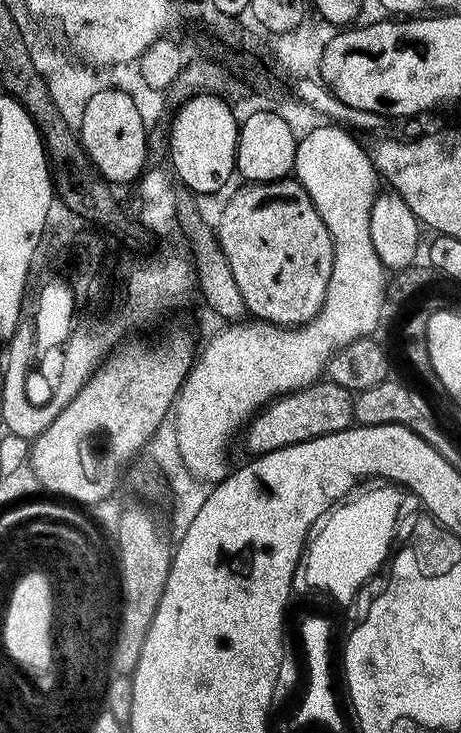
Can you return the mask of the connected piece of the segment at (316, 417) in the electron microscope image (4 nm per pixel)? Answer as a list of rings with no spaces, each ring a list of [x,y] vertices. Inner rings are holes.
[[[321,379],[307,388],[297,392],[288,392],[278,396],[271,404],[265,404],[243,429],[244,444],[252,451],[253,457],[265,452],[282,450],[286,446],[294,446],[302,442],[310,442],[314,438],[322,438],[326,434],[338,434],[342,430],[353,427],[354,394],[334,381]]]

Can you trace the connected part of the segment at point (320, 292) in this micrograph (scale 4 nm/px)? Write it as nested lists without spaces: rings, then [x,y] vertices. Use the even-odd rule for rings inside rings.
[[[285,178],[282,180],[271,180],[265,184],[245,183],[244,188],[240,188],[224,204],[224,209],[220,212],[220,225],[216,224],[215,237],[220,241],[221,250],[224,251],[226,262],[229,263],[230,272],[237,283],[239,294],[245,300],[247,311],[255,319],[263,320],[266,324],[277,324],[280,328],[299,328],[302,324],[308,324],[318,314],[322,302],[326,298],[326,286],[330,286],[330,270],[334,266],[334,250],[332,249],[332,239],[330,230],[326,230],[326,222],[322,222],[322,214],[310,202],[310,194],[300,185],[295,178]]]

